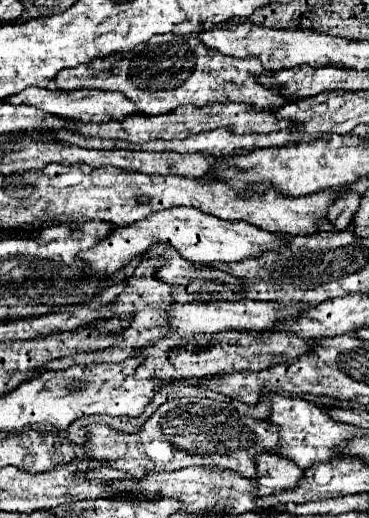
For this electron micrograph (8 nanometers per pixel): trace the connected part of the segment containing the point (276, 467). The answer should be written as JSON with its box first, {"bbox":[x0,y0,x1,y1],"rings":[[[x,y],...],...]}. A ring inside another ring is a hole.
{"bbox":[255,453,303,497],"rings":[[[273,453],[257,455],[255,467],[257,467],[257,475],[255,475],[257,497],[271,495],[283,489],[293,489],[303,475],[303,471],[293,461]]]}

